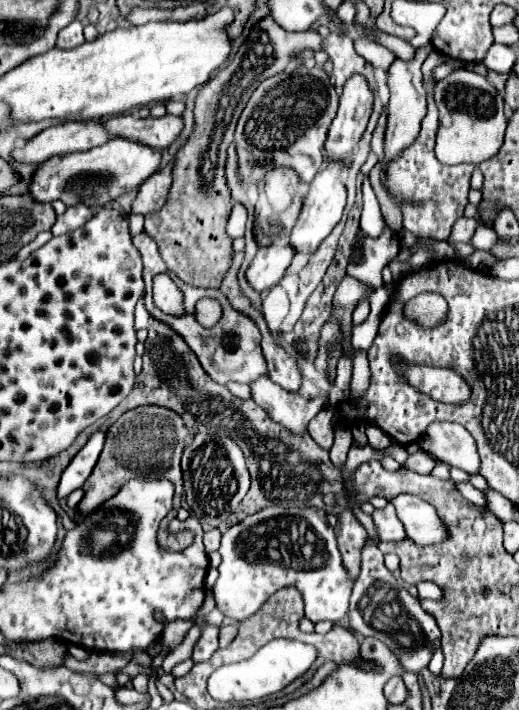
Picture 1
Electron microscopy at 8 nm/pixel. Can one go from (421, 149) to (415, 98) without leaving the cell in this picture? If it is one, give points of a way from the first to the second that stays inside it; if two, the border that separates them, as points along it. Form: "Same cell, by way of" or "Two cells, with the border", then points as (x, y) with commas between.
Two cells, with the border (395, 157), (401, 153), (401, 149), (407, 148), (416, 140), (417, 133), (420, 133), (421, 121), (427, 112), (427, 92), (423, 83), (422, 72)

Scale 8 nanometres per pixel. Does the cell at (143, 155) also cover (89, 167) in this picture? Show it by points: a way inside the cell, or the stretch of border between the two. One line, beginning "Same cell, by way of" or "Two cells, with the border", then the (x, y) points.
Same cell, by way of (116, 160)

